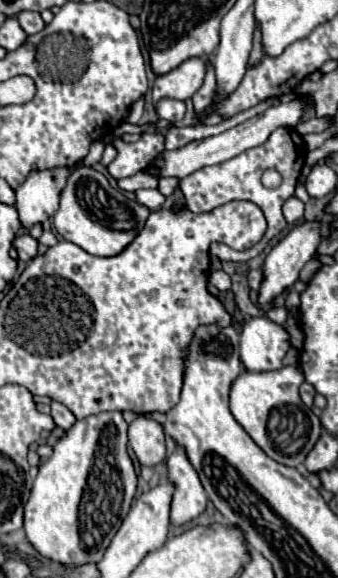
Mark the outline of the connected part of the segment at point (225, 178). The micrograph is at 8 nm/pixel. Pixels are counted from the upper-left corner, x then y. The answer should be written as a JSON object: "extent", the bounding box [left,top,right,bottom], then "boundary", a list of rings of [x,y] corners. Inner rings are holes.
{"extent":[180,128,306,262],"boundary":[[[280,128],[280,130],[274,130],[272,138],[268,138],[268,142],[264,142],[262,146],[252,148],[252,150],[244,150],[244,154],[238,154],[236,158],[230,158],[228,162],[222,162],[216,166],[204,166],[204,170],[196,170],[196,174],[190,174],[188,178],[180,180],[180,190],[184,194],[188,210],[192,210],[192,212],[210,212],[216,206],[226,204],[230,200],[250,200],[250,202],[258,204],[266,216],[268,230],[256,246],[238,252],[224,243],[214,242],[210,246],[210,254],[218,256],[220,260],[248,262],[250,258],[258,256],[266,248],[270,238],[274,238],[276,234],[280,234],[286,228],[286,220],[282,216],[282,204],[290,196],[294,196],[294,186],[296,186],[296,180],[298,180],[300,170],[304,166],[304,158],[306,158],[306,144],[304,144],[302,136],[296,130]],[[268,168],[280,172],[282,184],[278,188],[264,188],[262,186],[260,178],[262,178],[262,172]]]}

